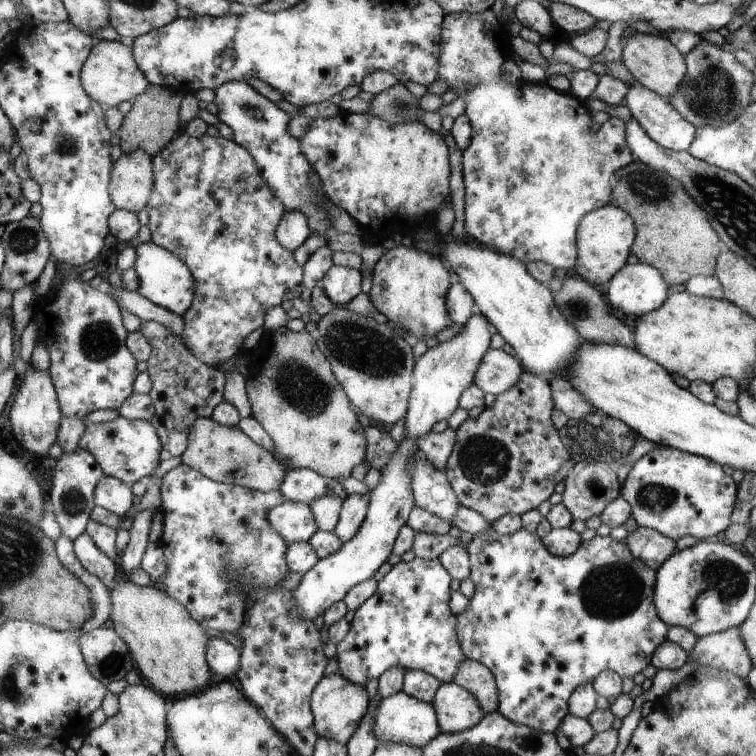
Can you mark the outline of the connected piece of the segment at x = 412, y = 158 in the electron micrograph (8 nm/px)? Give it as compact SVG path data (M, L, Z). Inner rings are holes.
M342 111L337 116L331 118L318 117L308 120L309 128L305 134L300 137L300 144L303 144L303 153L311 164L315 167L315 172L318 174L321 182L321 188L325 192L325 196L338 208L345 210L348 215L352 216L361 226L362 230L370 232L378 242L390 238L395 233L400 232L410 241L416 230L420 227L423 231L428 227L435 226L434 210L444 202L444 198L448 196L448 176L450 176L450 164L448 164L448 147L446 142L442 140L442 134L438 131L432 131L426 128L424 123L416 121L402 122L402 124L390 124L387 120L382 120L377 116L372 116L368 113L352 113Z

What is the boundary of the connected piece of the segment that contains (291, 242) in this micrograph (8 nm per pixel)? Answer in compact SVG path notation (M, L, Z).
M287 210L276 228L276 236L284 248L294 250L298 248L311 235L311 221L304 212Z

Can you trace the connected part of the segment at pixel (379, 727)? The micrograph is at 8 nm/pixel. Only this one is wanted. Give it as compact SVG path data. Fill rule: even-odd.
M404 691L380 700L380 704L374 712L372 730L374 730L374 736L379 744L396 742L421 749L442 732L435 706L427 701L416 700L416 697L412 697L410 693Z

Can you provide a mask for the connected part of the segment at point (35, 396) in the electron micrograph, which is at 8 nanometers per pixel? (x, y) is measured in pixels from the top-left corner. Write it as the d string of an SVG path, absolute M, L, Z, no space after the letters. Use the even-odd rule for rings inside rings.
M31 362L28 363L24 378L19 384L19 391L14 394L9 407L8 416L12 426L12 434L18 444L22 445L29 454L48 456L50 448L59 440L59 428L63 420L58 391L50 373L47 370L32 368Z

